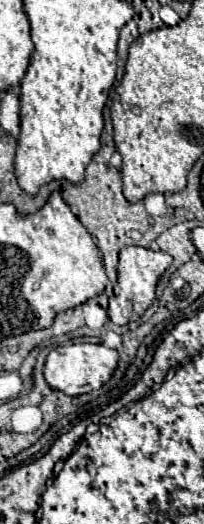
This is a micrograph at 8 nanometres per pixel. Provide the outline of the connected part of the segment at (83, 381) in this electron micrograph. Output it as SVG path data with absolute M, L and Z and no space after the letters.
M81 343L81 345L67 345L53 349L47 355L43 373L53 389L63 391L65 395L83 395L105 385L111 379L113 371L117 369L117 363L119 363L119 353L115 349L109 349L105 345Z

